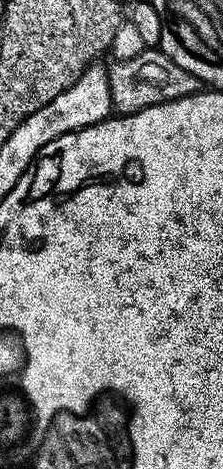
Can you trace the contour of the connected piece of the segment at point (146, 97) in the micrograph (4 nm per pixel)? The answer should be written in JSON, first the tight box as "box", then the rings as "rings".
{"box":[108,48,201,115],"rings":[[[145,48],[133,60],[115,62],[108,69],[109,92],[111,105],[120,115],[136,114],[145,108],[153,108],[157,104],[172,102],[190,94],[198,94],[201,83],[193,72],[185,72],[181,64],[177,64],[168,54],[158,48]]]}

